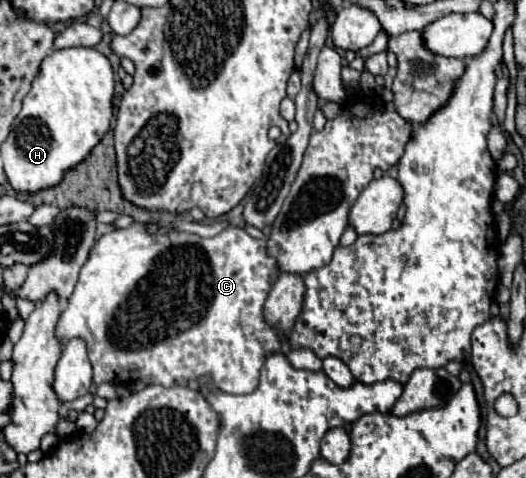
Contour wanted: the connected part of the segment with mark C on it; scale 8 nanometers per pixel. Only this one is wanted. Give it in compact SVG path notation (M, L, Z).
M132 223L130 227L114 229L114 231L106 233L104 237L100 237L100 241L96 241L94 249L90 251L88 261L80 269L76 289L74 289L72 297L68 299L68 305L64 307L64 311L60 315L60 321L56 325L56 337L62 339L62 341L72 339L72 337L80 337L80 339L86 341L88 357L90 357L90 363L94 367L94 383L96 385L100 385L104 381L130 383L130 381L140 379L146 385L158 383L158 385L164 385L164 387L172 387L172 385L184 385L190 379L200 379L204 375L210 375L214 385L224 393L236 393L238 395L238 393L254 391L258 387L260 369L264 365L266 355L274 353L274 351L280 351L278 331L272 325L268 325L266 319L264 319L264 303L266 303L266 297L272 289L272 275L276 271L276 259L268 255L266 241L264 239L254 239L252 235L248 235L240 227L226 227L216 237L204 239L204 237L194 235L194 233L176 231L176 229L170 229L170 227L160 225L160 223L158 223L158 231L150 233L148 225L150 223Z

